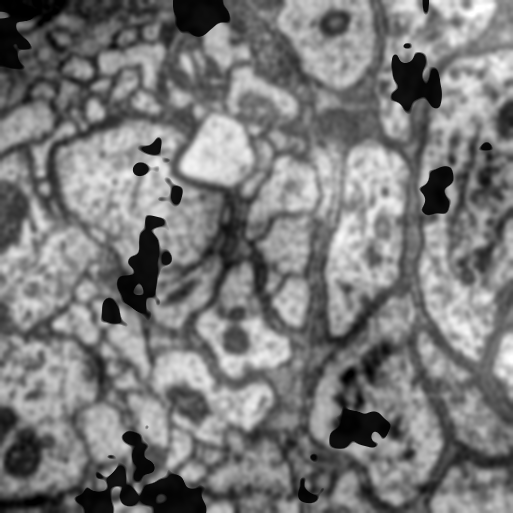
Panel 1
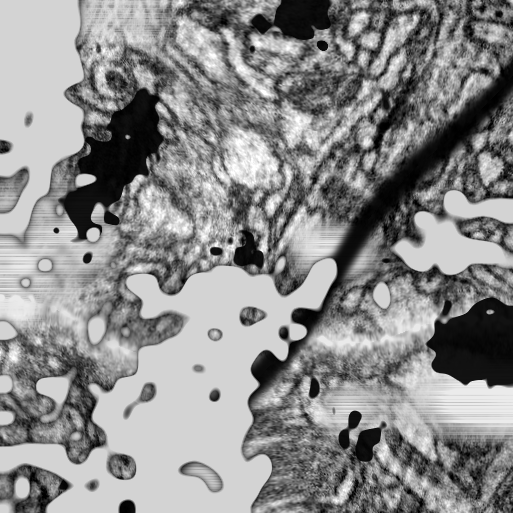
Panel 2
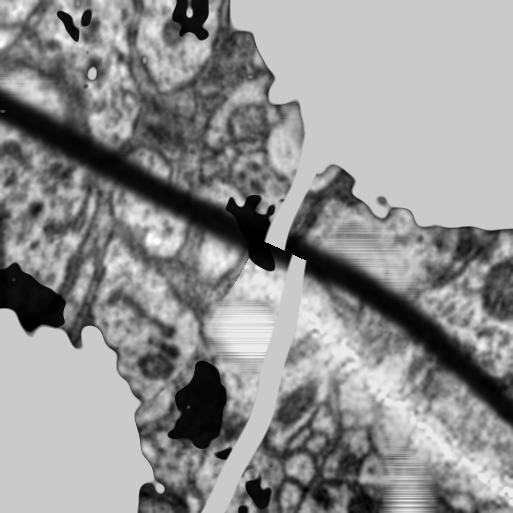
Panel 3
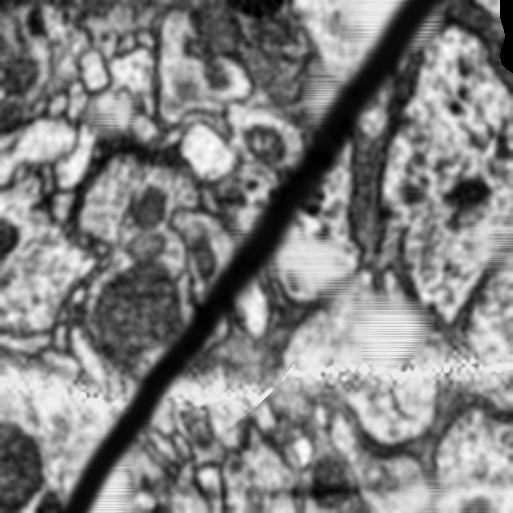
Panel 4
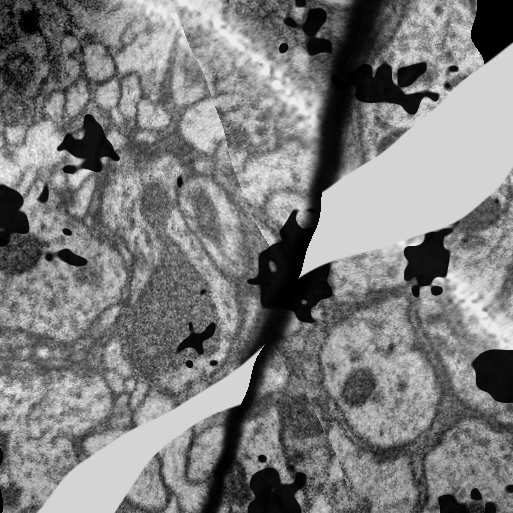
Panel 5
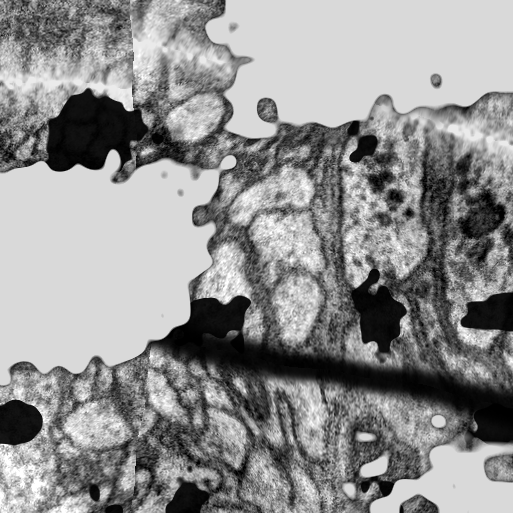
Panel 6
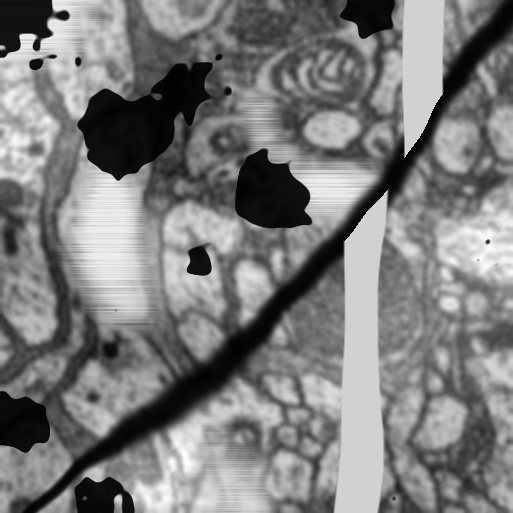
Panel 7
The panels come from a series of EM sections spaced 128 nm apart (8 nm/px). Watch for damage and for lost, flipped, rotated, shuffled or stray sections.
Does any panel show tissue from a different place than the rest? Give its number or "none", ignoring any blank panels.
2

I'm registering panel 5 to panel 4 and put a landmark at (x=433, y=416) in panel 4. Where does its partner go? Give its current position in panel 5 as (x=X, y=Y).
(x=427, y=431)

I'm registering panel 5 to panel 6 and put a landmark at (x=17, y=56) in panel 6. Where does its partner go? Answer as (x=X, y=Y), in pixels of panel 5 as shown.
(x=58, y=3)

